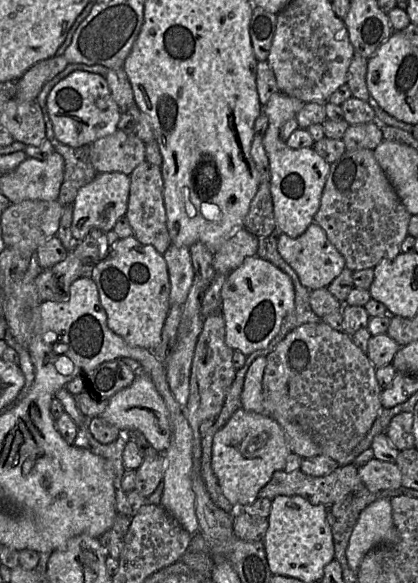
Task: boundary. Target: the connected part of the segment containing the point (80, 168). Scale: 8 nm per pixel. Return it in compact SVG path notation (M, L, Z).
M55 138L51 142L54 152L60 154L65 163L63 182L57 201L62 206L73 204L78 190L89 184L97 174L89 159L89 145L72 148Z

